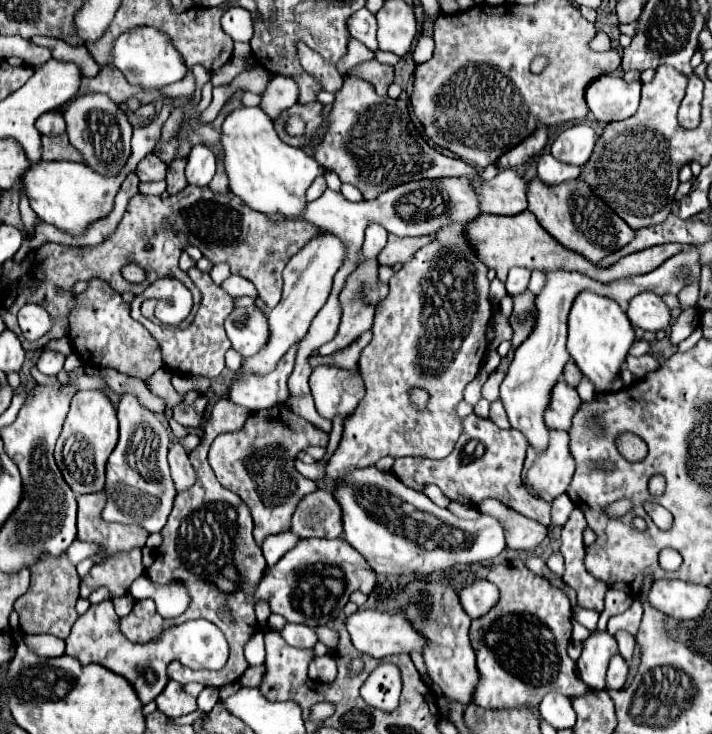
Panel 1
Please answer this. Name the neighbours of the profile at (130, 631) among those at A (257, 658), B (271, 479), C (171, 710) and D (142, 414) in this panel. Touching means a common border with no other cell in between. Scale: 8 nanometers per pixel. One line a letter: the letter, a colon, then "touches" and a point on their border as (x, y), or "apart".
A: touches (244, 648)
B: touches (229, 488)
C: touches (176, 682)
D: touches (170, 512)

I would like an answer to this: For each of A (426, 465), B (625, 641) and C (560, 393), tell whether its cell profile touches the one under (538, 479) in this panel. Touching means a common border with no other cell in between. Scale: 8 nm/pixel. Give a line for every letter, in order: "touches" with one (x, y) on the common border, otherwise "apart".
A: touches (526, 485)
B: apart
C: touches (558, 429)

